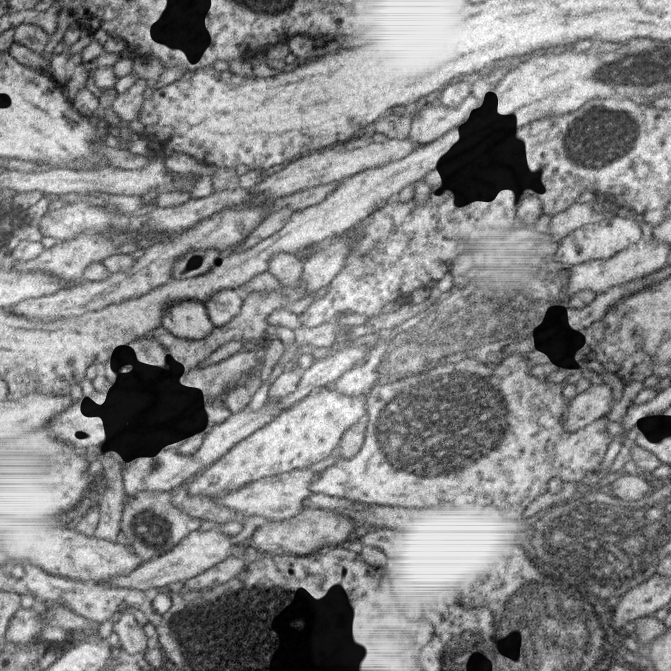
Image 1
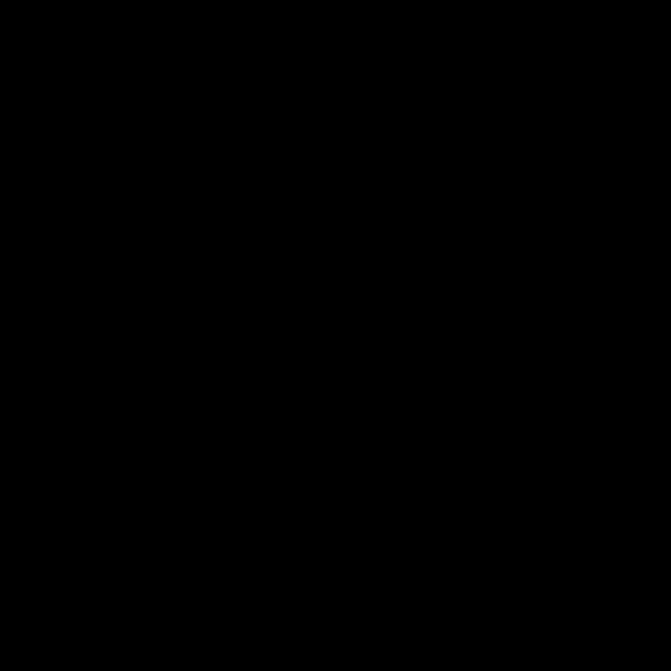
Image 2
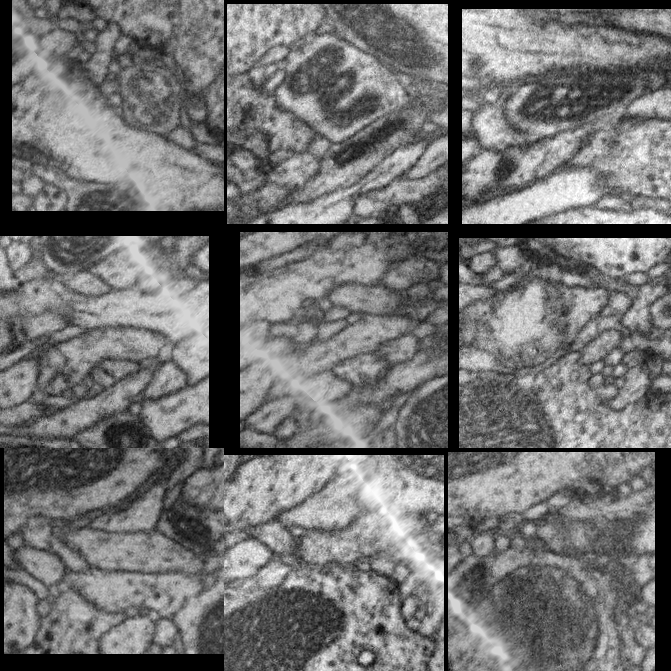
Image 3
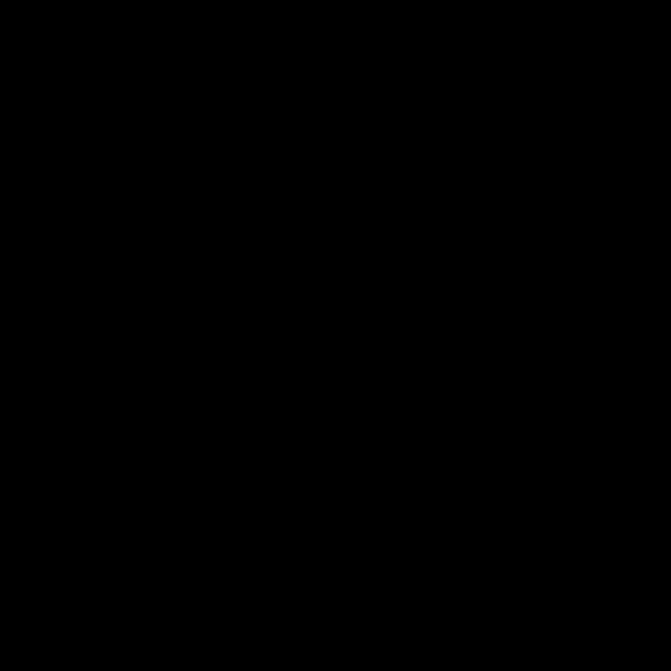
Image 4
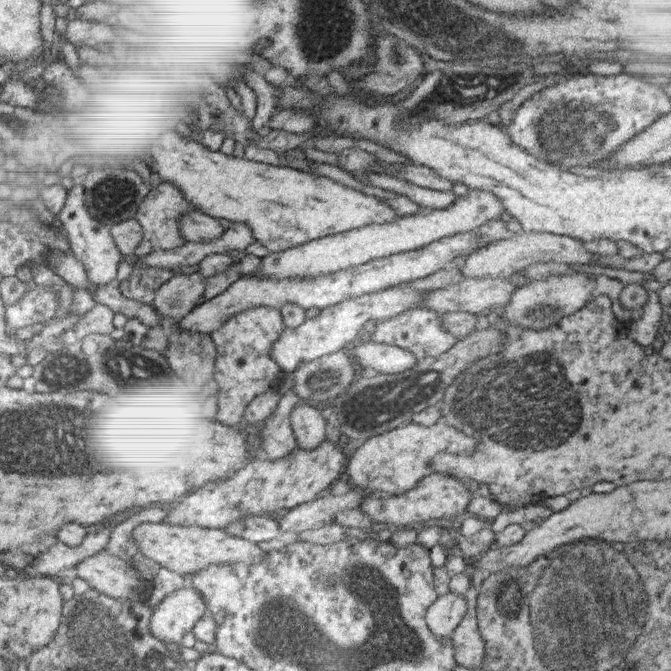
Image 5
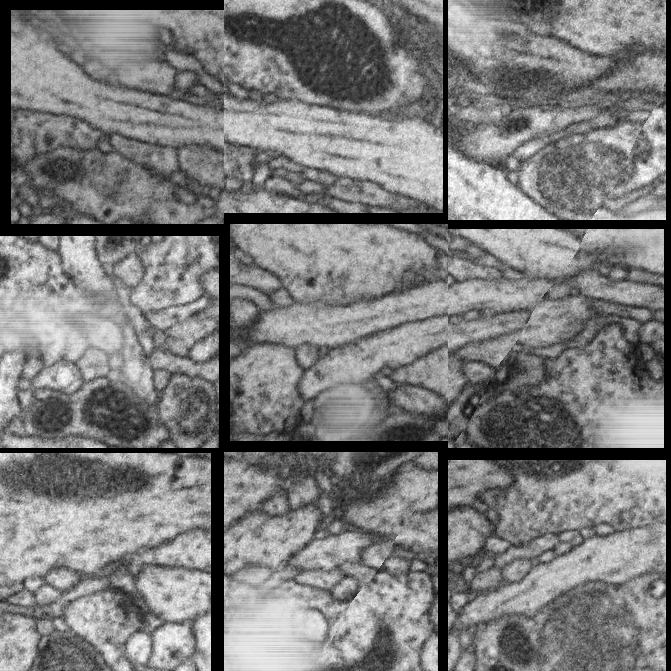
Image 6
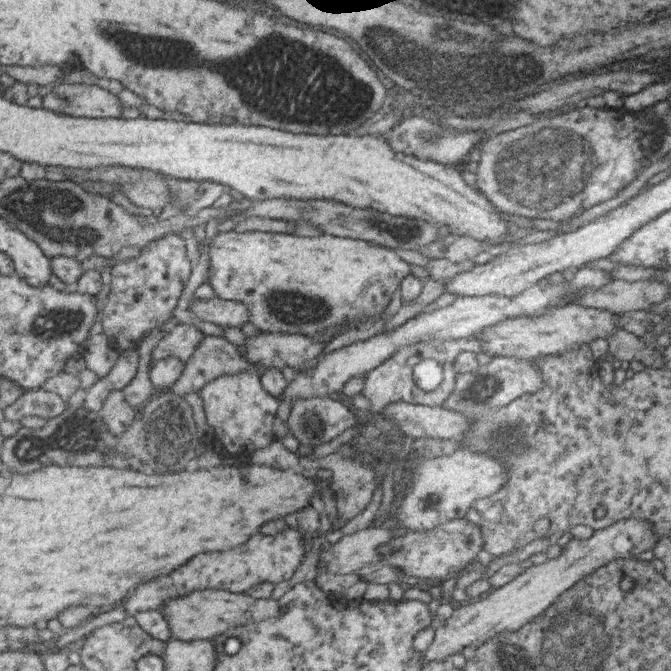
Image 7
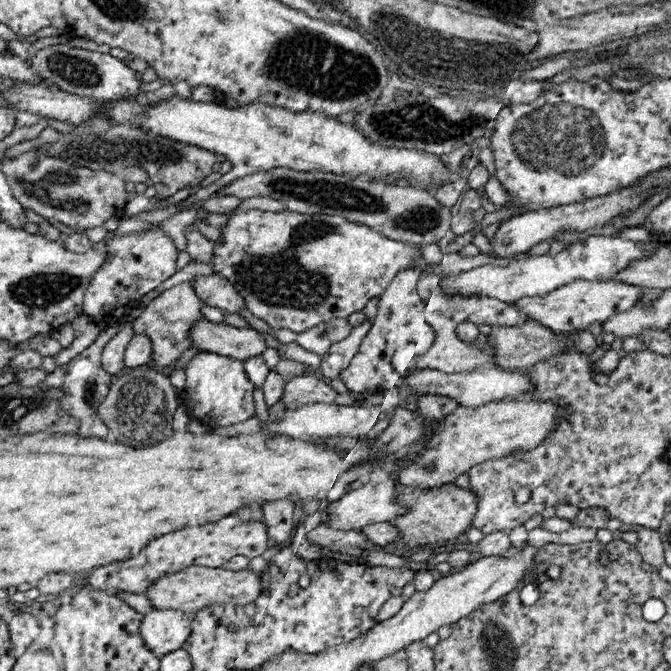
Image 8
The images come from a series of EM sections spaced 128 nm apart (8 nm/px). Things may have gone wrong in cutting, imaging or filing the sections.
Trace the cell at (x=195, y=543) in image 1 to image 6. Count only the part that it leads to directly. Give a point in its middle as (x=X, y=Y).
(x=326, y=555)

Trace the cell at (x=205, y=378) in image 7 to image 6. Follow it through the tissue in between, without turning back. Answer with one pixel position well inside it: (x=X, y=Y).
(x=245, y=313)

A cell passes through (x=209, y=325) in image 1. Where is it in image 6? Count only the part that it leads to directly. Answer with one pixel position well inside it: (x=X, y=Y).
(x=263, y=382)

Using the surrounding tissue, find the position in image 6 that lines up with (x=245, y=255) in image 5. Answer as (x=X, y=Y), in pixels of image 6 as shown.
(x=258, y=287)

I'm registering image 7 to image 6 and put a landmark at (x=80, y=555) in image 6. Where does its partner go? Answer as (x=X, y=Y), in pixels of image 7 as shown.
(x=83, y=585)

